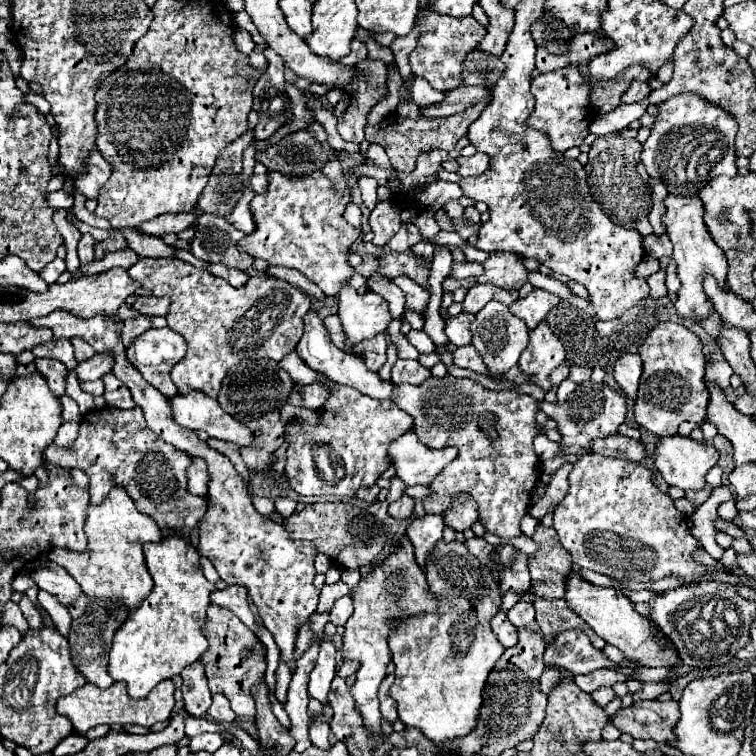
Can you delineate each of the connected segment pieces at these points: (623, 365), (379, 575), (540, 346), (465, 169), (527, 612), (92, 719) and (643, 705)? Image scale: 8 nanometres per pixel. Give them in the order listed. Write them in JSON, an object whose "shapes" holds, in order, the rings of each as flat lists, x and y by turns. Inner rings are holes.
{"shapes":[[[627,352,627,354,621,354,613,366,613,376,615,376,617,384,631,400,635,400,635,396,637,396,641,364,643,362,637,352]],[[403,534,399,540,399,548,385,558,385,562,371,568,367,576,359,580,359,584,351,592,351,600,355,606,353,616,345,624,345,638,343,638,343,658,345,660,359,660,361,668,357,670,357,682,351,688,351,694,357,702,357,710,365,718,365,726,373,732,381,732,381,712,379,712,379,698,377,690,383,678,387,676,387,664,391,662,389,650,389,622,401,620,419,612,437,610,437,600,427,594,427,580,419,564,413,556,413,546]],[[543,320,539,326,535,326,529,334,529,346,523,350,519,368,525,374,531,374,531,382,545,388,545,392,551,390,549,374,555,370,565,358,565,348,561,340,551,332,549,324]],[[477,152,475,156,469,156,469,158,457,158,459,162,459,170,457,174,461,178,469,178,469,176,479,176,483,174,487,168,489,168,489,158,485,158,485,154]],[[527,594,507,612,507,618,517,626,517,628,525,628,531,626,535,620,535,610,533,610,533,598,529,598]],[[167,678,161,680,153,692,149,692,147,698,131,698,127,694,127,686,125,682,113,682,107,690,99,690,97,686,93,686,91,682,87,682,85,686,77,688,73,694,63,696,61,700,57,700,57,712,69,716,73,728,77,734,85,734,89,728,97,726,97,724,139,724,145,728,151,728,155,722,165,722,169,720,173,708,175,708,175,684]],[[675,700,639,702,619,710,611,722,633,738,649,738,659,744,671,744,675,740,673,728,679,722,679,704]]]}

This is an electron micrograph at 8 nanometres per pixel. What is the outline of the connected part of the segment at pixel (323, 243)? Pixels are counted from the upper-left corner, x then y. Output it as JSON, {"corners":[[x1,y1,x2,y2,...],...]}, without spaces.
{"corners":[[269,172,267,178,269,190,257,194,251,202,257,230,245,236,239,242,239,248,269,264,295,268,317,284,323,294,337,296,341,282,353,276,347,254,361,236,361,228,351,226,343,218,343,210,349,204,349,192,337,192,333,182,321,172,311,174,309,178,281,178,281,174]]}

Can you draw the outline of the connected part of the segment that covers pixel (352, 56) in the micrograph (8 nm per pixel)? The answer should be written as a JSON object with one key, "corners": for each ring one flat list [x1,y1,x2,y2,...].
{"corners":[[351,40,351,52,349,52,345,58,341,58,339,62,341,62,343,66,355,66,357,62,361,62,361,60,365,60,365,58,367,58,365,44,359,42,359,40]]}

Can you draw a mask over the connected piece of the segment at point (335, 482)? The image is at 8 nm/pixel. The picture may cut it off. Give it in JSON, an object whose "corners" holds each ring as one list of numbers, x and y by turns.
{"corners":[[337,386,331,390,331,396,327,398,325,406,321,408,321,426,309,426,301,418,293,418,287,426,287,438,289,438,289,450,287,450,287,462,285,472,291,488,301,496,349,496,353,498,359,488,369,488,373,482,391,466,387,458,387,448,393,440,397,440,405,430,411,428,413,418,405,414,395,402,391,400,375,400,369,398,349,386]]}

